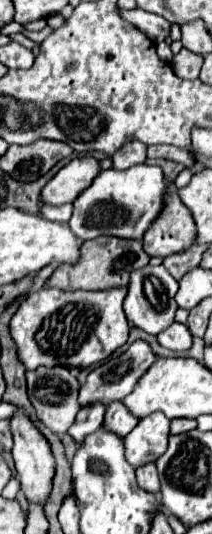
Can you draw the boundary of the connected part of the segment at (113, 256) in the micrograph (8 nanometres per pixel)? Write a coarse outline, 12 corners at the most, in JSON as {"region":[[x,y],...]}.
{"region":[[100,236],[78,266],[58,266],[46,286],[126,286],[150,256],[142,240]]}

